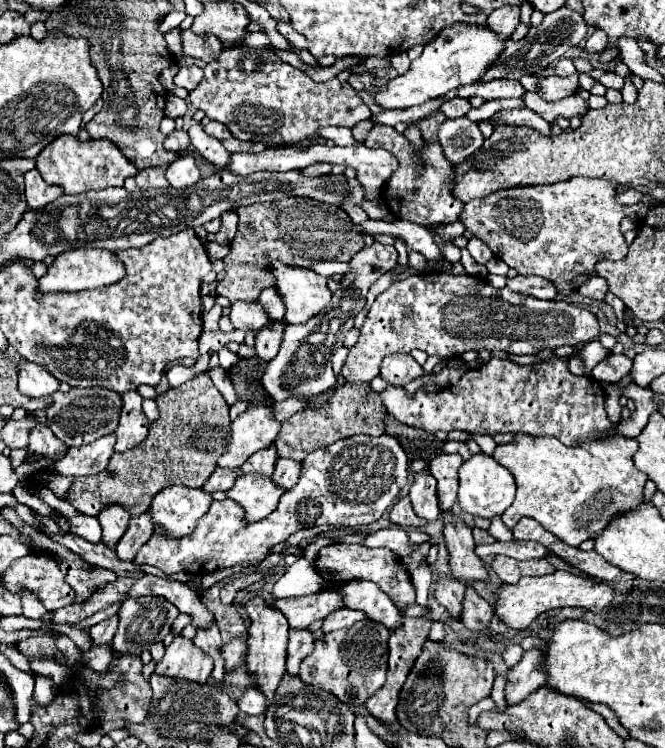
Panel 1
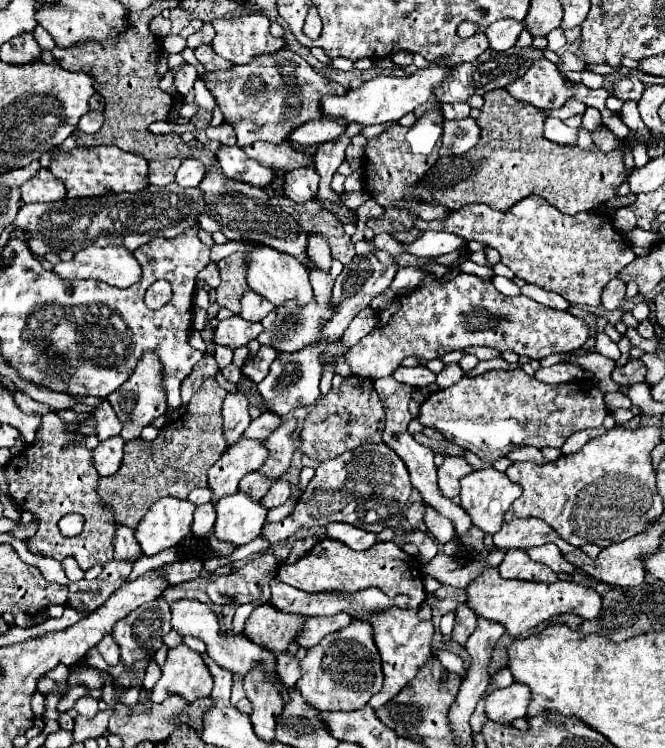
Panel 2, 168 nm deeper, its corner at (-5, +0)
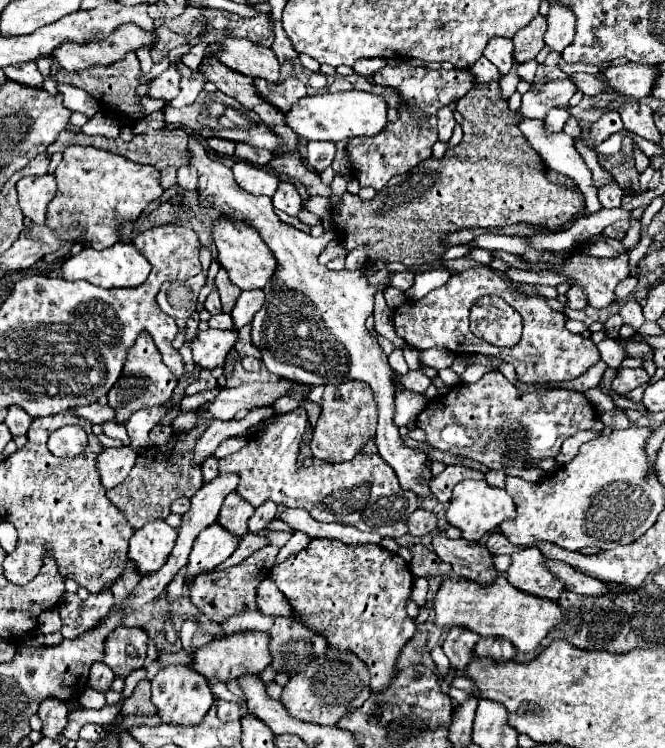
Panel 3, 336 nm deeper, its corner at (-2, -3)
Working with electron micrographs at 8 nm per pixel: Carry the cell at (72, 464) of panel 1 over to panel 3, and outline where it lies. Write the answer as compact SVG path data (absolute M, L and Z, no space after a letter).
M130 446L120 448L106 448L102 456L98 456L98 470L102 476L102 486L106 490L116 488L124 478L130 474L132 466L136 464L138 452L134 452Z

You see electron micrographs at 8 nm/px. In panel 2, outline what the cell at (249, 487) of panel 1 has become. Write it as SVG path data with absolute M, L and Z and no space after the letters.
M245 491L221 497L215 507L215 535L217 539L229 541L233 545L245 545L253 541L261 533L269 511L261 501L251 499L251 495L247 495Z

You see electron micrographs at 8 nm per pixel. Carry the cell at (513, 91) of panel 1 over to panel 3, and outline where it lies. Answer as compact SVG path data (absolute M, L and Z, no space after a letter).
M554 80L548 84L530 86L530 90L522 96L518 114L522 118L544 118L550 108L566 106L574 92L576 88L570 84L570 80Z

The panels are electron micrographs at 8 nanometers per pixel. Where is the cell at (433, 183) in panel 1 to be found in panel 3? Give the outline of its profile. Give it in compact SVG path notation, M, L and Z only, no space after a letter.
M406 62L398 66L384 66L380 72L368 76L368 82L378 86L390 86L400 94L398 120L388 122L382 132L374 138L358 138L348 140L346 150L352 162L352 174L360 182L360 186L372 186L380 190L392 176L406 174L414 164L432 156L432 146L438 140L436 134L436 112L438 108L458 102L472 86L474 74L470 70L426 70L412 68Z

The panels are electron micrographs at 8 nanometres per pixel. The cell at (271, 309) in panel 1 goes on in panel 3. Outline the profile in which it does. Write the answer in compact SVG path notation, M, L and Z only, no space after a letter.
M248 290L248 292L240 292L236 306L232 310L232 320L236 328L242 328L244 324L250 324L254 314L262 308L264 304L264 292L262 290Z

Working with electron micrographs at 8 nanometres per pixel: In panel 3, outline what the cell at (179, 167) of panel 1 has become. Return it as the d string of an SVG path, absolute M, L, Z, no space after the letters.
M180 166L178 168L178 186L184 190L196 190L198 186L198 174L190 166Z

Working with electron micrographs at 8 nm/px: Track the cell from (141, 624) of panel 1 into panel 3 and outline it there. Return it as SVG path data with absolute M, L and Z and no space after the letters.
M114 628L104 642L104 664L120 678L144 666L148 634L140 628Z

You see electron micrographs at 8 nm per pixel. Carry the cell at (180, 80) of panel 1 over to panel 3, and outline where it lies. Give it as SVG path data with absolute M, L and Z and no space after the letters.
M166 68L158 78L154 78L150 82L150 90L148 90L148 98L154 100L162 100L162 102L170 102L178 96L180 92L180 70L178 68Z

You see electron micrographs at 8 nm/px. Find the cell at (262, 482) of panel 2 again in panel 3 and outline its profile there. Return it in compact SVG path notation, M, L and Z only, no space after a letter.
M236 492L228 494L224 506L218 514L218 524L226 528L232 536L244 536L248 532L248 518L254 514L254 508L242 500Z

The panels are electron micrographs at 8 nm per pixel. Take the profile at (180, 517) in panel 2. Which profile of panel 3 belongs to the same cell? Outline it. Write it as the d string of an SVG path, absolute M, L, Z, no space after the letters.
M156 520L154 524L146 524L134 532L130 538L128 558L134 562L134 568L140 576L150 576L158 572L168 560L178 532L168 528L164 520Z

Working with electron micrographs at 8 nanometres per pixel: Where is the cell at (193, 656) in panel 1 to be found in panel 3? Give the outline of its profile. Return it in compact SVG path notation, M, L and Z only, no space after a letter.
M166 666L160 668L156 678L152 680L152 704L158 710L162 724L176 724L176 726L194 726L200 724L206 712L210 710L214 696L196 672L190 672L188 666Z

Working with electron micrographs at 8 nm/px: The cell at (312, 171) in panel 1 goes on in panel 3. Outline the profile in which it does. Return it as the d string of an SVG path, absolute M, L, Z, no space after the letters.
M280 182L278 190L272 198L272 204L274 204L274 208L286 212L288 216L296 216L300 212L300 200L302 198L300 198L300 194L296 192L296 188L292 184Z

